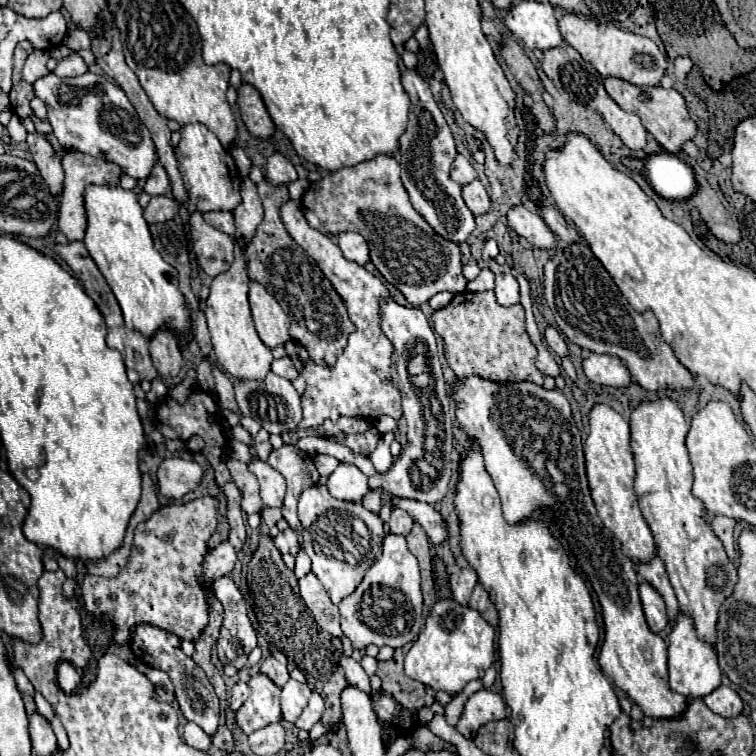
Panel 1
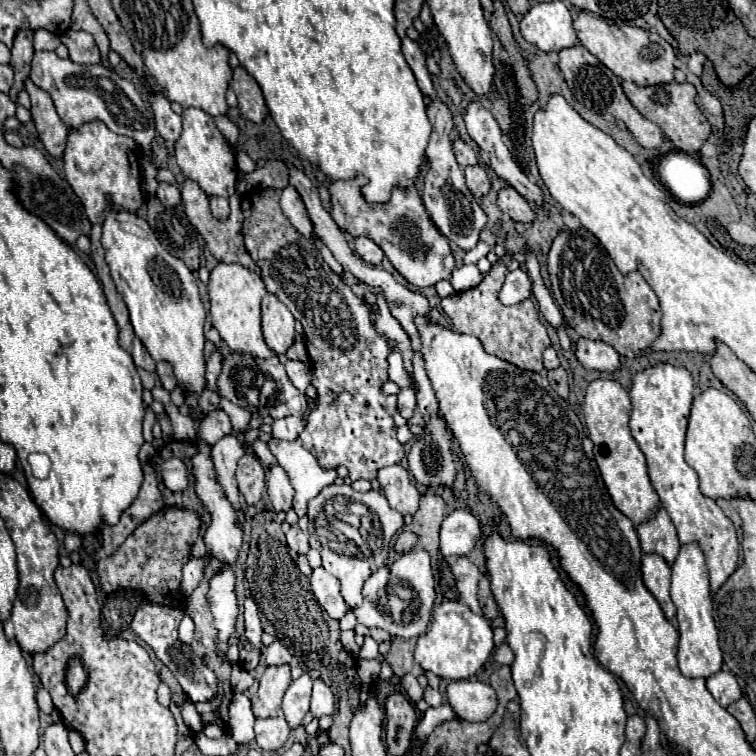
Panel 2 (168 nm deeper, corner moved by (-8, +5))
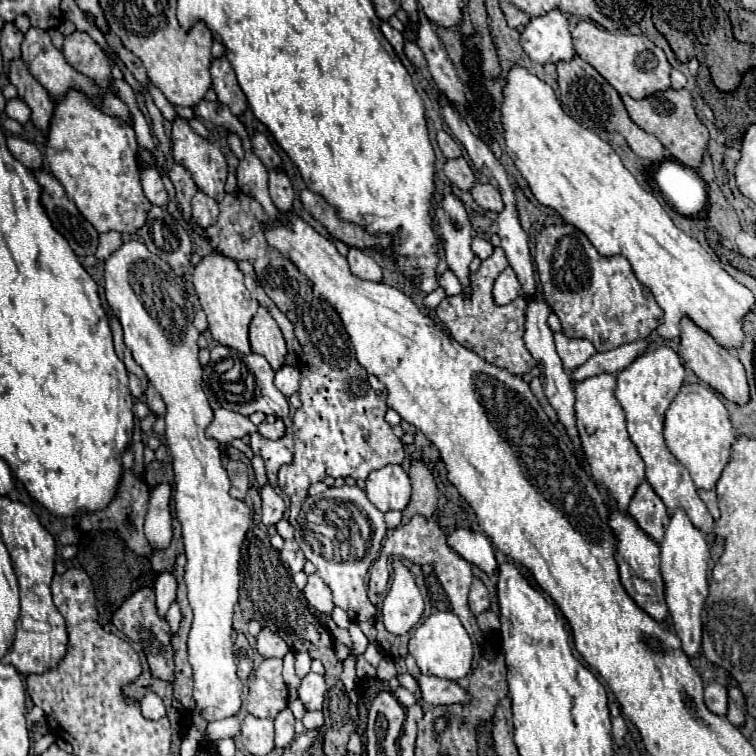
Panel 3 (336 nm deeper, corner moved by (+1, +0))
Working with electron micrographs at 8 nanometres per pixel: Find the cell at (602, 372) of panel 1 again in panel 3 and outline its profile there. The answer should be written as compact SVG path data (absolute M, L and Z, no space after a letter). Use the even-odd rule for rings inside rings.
M555 334L555 346L557 354L563 362L563 368L571 372L571 368L579 368L579 364L585 364L597 350L589 340L573 340L565 334Z

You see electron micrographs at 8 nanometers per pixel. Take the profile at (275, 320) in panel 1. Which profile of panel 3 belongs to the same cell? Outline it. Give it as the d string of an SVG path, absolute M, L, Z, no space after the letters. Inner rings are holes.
M259 306L257 314L251 320L249 342L251 342L251 350L255 354L265 356L273 370L279 370L283 366L285 354L287 354L285 340L283 340L281 328L277 326L275 318L263 306Z

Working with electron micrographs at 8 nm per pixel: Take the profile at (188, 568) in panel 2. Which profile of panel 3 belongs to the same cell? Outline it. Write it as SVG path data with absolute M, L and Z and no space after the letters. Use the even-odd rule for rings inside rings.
M161 572L155 576L155 596L157 596L157 610L159 616L165 616L169 606L175 602L177 594L177 578L171 572Z

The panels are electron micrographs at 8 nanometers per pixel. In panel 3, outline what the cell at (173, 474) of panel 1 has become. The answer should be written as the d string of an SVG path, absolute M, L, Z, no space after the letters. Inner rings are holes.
M163 482L151 490L151 502L145 516L144 534L149 544L163 550L172 541L172 515L170 511L171 484Z

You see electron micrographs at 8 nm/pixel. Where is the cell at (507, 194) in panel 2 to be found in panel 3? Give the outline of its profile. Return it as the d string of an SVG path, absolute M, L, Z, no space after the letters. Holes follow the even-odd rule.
M477 182L473 188L471 188L471 194L475 198L475 202L483 208L483 210L489 210L489 212L503 212L503 200L499 196L499 190L495 190L491 184L481 184Z

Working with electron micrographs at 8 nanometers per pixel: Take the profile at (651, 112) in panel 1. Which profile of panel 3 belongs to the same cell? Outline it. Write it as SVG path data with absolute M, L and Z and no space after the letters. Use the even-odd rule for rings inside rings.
M665 90L665 92L655 92L643 100L633 100L631 96L621 96L623 104L631 116L631 120L643 128L645 132L651 132L657 136L657 140L665 146L665 150L679 160L681 164L689 166L689 168L699 168L707 140L709 140L709 132L705 128L705 124L697 118L695 108L693 108L693 98L689 90Z

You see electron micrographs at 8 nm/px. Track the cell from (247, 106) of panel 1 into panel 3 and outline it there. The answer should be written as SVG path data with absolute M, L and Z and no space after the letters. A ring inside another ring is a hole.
M217 58L211 62L211 76L213 76L213 90L217 92L217 98L221 104L229 106L231 114L243 116L247 110L247 98L243 90L239 88L239 82L235 78L235 72L227 58Z

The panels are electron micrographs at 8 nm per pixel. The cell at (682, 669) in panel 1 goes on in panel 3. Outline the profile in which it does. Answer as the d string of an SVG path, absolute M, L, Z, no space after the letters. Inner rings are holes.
M677 510L661 542L661 576L665 582L665 600L673 620L675 634L683 644L683 652L689 658L701 654L701 610L707 598L707 562L709 542L701 530L697 530L683 510Z

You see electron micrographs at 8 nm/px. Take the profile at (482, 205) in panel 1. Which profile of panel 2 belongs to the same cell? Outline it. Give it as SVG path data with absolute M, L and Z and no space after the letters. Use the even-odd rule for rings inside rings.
M480 165L464 167L464 175L466 175L466 185L474 193L474 197L482 197L490 191L490 179L488 179L484 167L480 167Z

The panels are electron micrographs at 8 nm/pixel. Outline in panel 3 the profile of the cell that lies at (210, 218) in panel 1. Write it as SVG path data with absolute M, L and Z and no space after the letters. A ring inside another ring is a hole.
M197 192L193 196L193 220L201 226L201 228L209 228L211 224L215 224L217 216L219 216L219 208L217 202L209 196L205 196L203 192Z

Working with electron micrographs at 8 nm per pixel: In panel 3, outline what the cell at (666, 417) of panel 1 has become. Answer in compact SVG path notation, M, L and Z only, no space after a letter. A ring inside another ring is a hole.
M657 346L657 348L651 348L649 352L641 354L633 364L629 364L625 370L621 370L617 374L615 396L625 410L627 432L629 432L633 444L637 446L639 456L645 462L647 482L651 484L651 488L655 488L655 494L667 506L669 516L671 516L671 512L675 512L675 508L683 508L683 512L687 512L691 524L695 524L695 528L705 532L707 542L713 544L715 542L715 520L709 514L703 500L699 498L687 468L669 452L669 448L665 444L665 436L663 436L663 416L665 416L671 400L679 394L679 388L683 386L683 374L685 374L685 370L681 366L677 352L669 346Z

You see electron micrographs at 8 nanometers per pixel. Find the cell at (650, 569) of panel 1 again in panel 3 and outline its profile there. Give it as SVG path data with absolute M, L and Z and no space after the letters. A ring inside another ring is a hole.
M643 482L631 504L629 504L629 516L637 522L637 526L651 538L655 540L657 544L663 542L663 532L667 530L667 510L665 510L665 504L661 502L661 498L653 492L653 488Z

